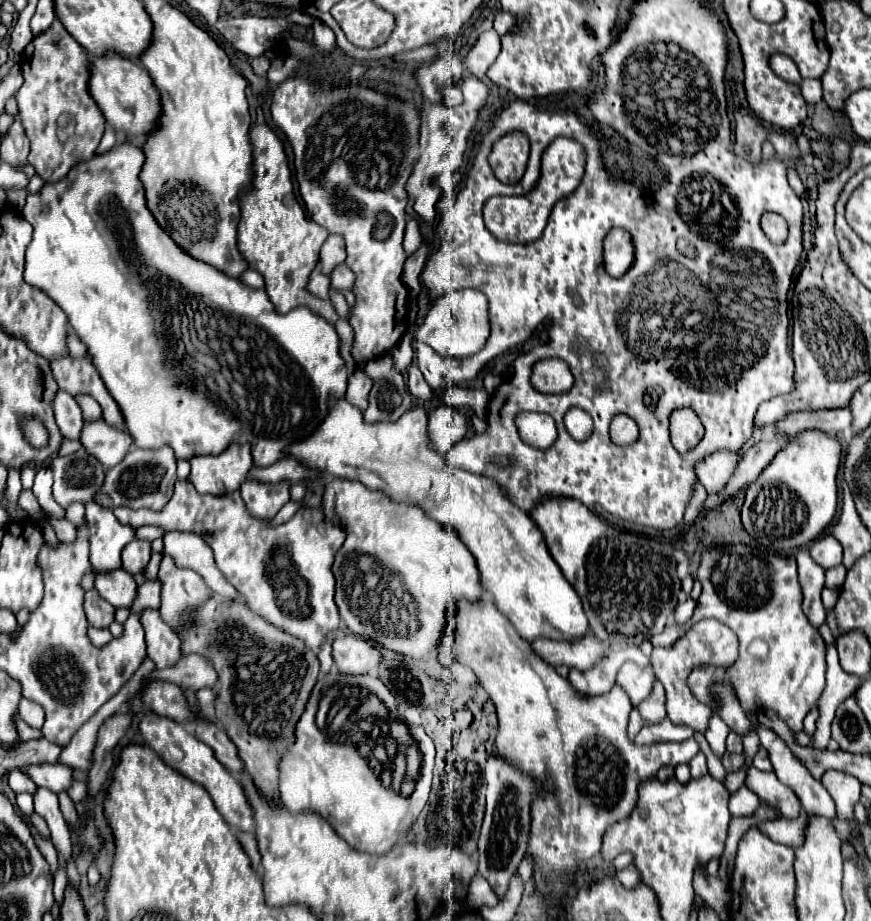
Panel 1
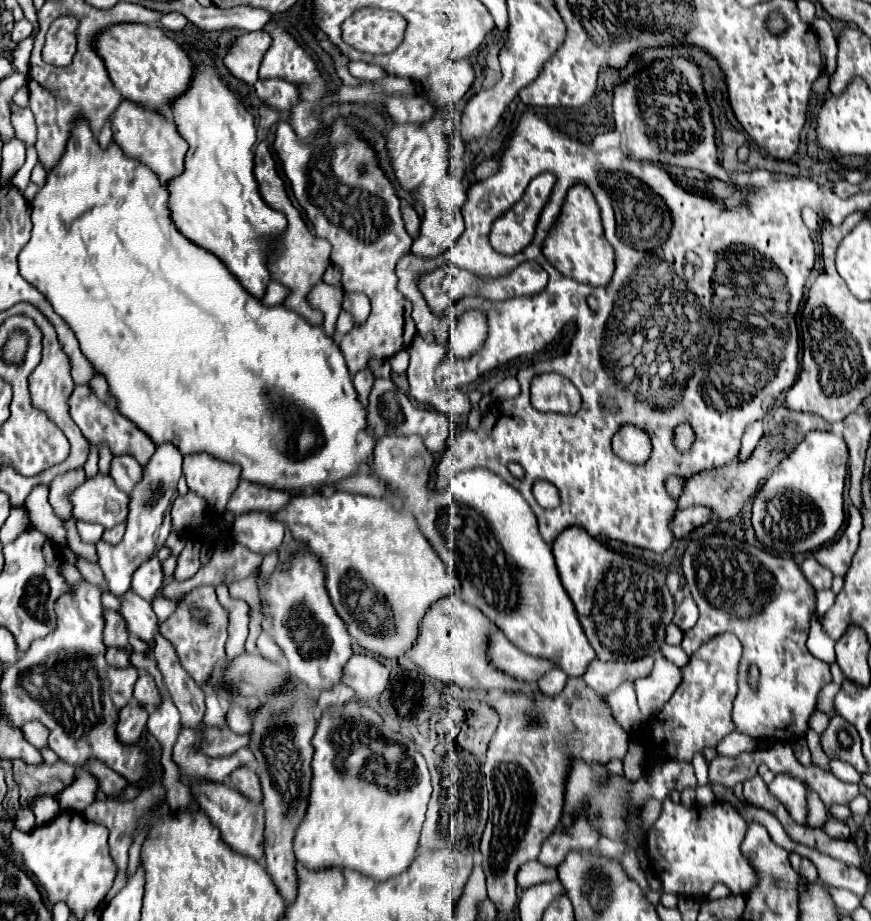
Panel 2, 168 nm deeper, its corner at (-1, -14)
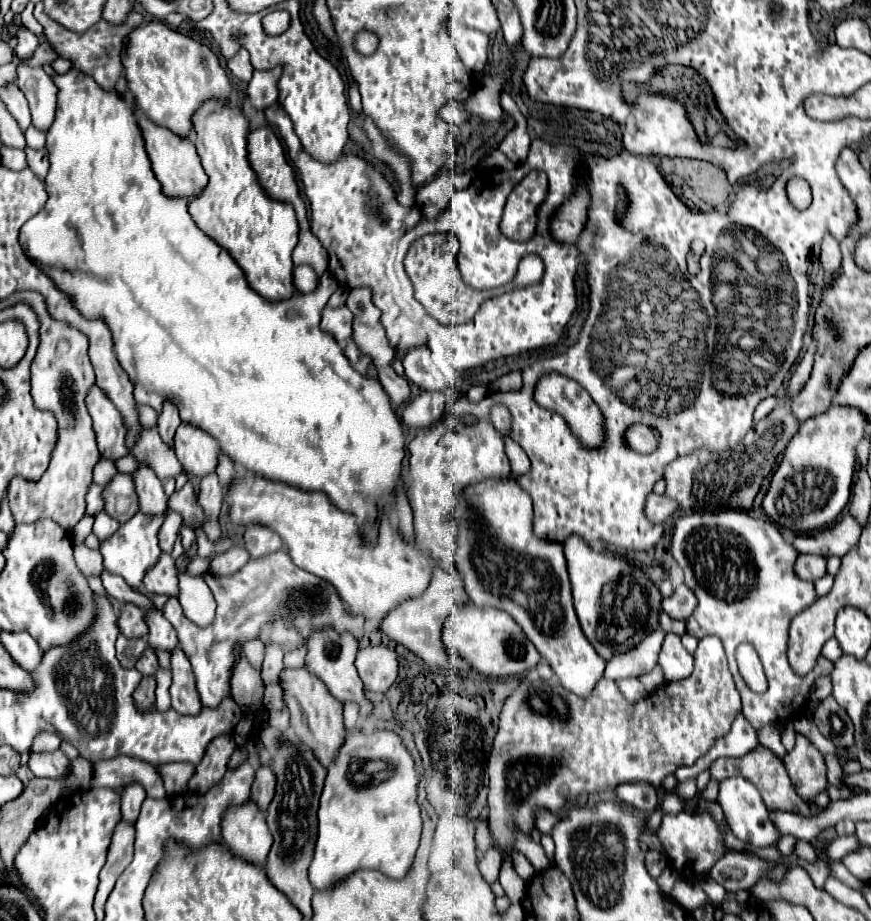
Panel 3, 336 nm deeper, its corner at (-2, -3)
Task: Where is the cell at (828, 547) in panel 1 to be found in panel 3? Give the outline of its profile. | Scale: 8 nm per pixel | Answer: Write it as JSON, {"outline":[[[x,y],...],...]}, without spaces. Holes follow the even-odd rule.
{"outline":[[[801,553],[795,563],[795,573],[805,581],[817,581],[827,573],[827,559],[819,555]]]}

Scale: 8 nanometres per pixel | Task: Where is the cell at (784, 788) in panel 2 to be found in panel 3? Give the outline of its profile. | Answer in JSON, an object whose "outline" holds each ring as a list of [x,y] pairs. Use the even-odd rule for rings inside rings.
{"outline":[[[797,733],[795,747],[783,757],[783,763],[795,793],[803,801],[811,803],[815,795],[827,789],[829,781],[827,781],[827,767],[823,755],[805,735]]]}

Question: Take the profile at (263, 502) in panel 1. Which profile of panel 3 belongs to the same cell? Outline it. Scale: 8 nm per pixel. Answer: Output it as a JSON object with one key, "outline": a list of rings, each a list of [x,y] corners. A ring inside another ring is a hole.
{"outline":[[[249,525],[243,533],[243,541],[251,559],[269,555],[283,547],[281,537],[277,533],[271,533],[271,529],[263,529],[263,525]]]}

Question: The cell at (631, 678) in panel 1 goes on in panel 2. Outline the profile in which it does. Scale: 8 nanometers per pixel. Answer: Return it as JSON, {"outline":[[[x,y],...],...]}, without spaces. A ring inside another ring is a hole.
{"outline":[[[658,652],[658,656],[662,658],[656,658],[650,676],[634,682],[638,706],[646,718],[660,712],[682,682],[682,670],[668,658],[664,658],[662,652]]]}

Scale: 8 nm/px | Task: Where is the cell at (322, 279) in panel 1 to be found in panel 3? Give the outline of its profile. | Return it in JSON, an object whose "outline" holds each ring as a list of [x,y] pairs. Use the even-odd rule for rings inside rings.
{"outline":[[[325,305],[323,309],[323,319],[321,319],[321,329],[331,333],[339,343],[351,337],[351,325],[353,325],[353,313],[347,306],[331,308]]]}

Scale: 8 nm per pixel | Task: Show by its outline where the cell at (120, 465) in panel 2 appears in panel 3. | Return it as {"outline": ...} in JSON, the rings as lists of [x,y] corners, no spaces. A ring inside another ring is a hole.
{"outline":[[[139,463],[137,471],[133,471],[133,481],[135,481],[135,489],[139,495],[139,505],[143,513],[149,513],[149,515],[165,513],[167,495],[163,493],[163,483],[157,479],[155,473],[151,473],[151,467]]]}

